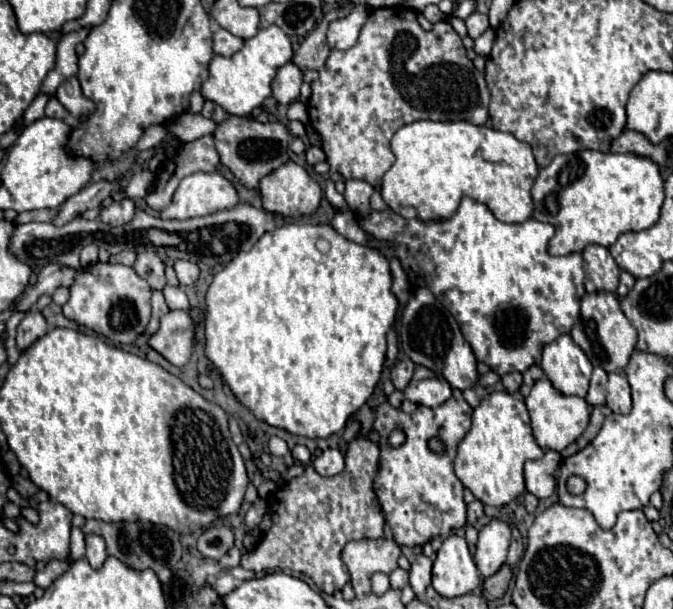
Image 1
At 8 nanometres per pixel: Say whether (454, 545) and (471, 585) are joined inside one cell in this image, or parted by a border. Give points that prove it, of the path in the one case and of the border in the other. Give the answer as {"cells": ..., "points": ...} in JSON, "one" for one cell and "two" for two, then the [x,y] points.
{"cells":"one","points":[[461,578]]}

